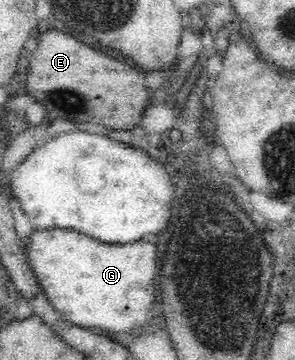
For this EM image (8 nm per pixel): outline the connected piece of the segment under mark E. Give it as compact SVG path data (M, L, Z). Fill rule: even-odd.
M45 31L37 41L37 49L27 53L25 91L41 103L53 117L63 117L81 123L99 123L111 129L133 127L145 107L147 91L143 87L143 73L129 63L119 63L85 43L61 31Z

